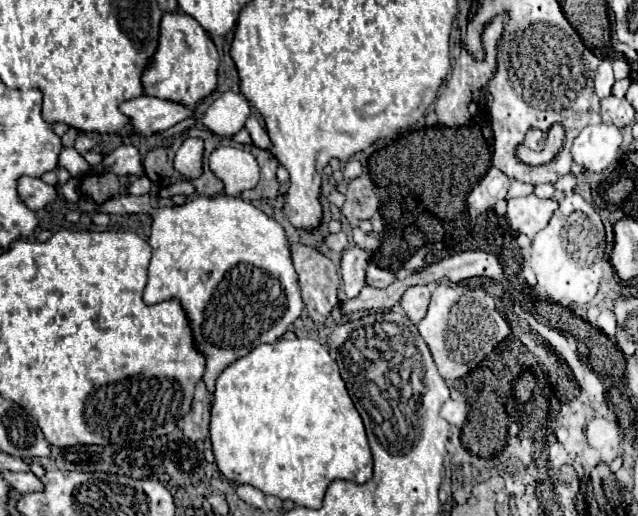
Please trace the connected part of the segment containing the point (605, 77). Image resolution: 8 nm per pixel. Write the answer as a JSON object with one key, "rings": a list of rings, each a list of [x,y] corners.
{"rings":[[[604,59],[604,61],[600,63],[600,67],[596,69],[596,75],[594,75],[594,87],[596,87],[596,95],[598,95],[598,97],[608,97],[608,95],[610,95],[612,85],[614,85],[612,61],[610,61],[610,59]]]}

